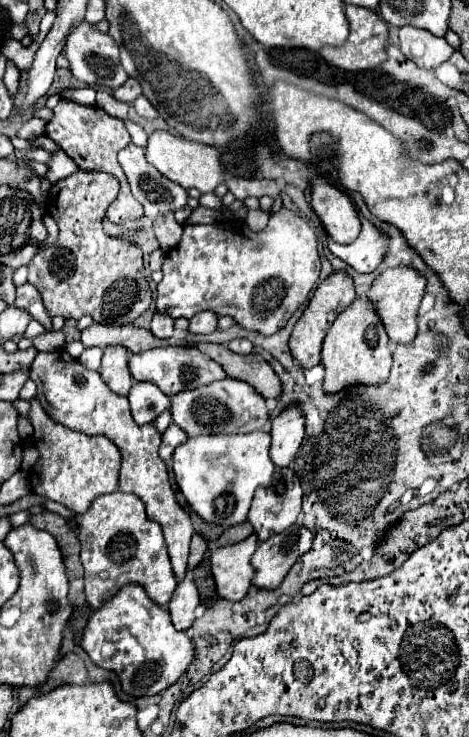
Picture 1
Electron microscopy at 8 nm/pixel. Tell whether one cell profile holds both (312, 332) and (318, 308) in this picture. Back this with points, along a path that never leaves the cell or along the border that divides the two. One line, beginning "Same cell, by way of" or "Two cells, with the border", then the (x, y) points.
Same cell, by way of (313, 321)

